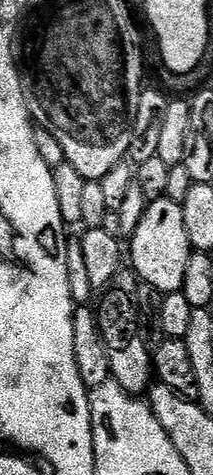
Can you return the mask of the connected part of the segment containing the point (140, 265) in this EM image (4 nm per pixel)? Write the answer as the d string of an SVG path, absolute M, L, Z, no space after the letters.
M164 197L149 203L140 224L136 224L134 233L129 235L128 242L130 242L128 258L134 261L132 269L143 283L156 288L163 296L181 291L184 284L184 272L188 272L188 260L192 253L188 240L188 228L184 228L184 212L181 202L174 202L171 198Z

